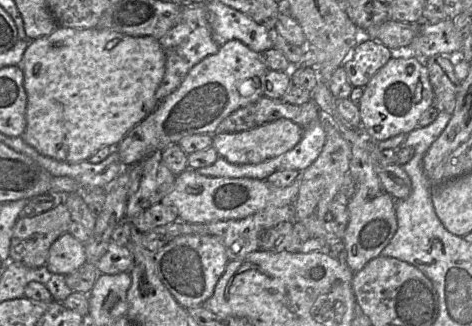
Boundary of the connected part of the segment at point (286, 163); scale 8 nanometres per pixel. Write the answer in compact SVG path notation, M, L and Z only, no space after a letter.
M319 120L305 127L299 143L291 150L258 164L232 164L218 157L210 166L194 169L203 176L227 178L251 178L265 180L272 173L283 170L303 172L320 155L326 140Z

